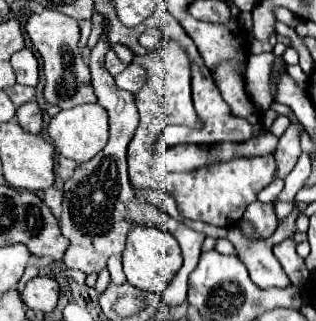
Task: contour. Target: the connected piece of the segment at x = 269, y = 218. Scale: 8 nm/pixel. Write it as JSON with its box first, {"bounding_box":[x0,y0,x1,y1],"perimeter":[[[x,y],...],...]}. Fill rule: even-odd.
{"bounding_box":[243,201,277,237],"perimeter":[[[255,201],[247,207],[243,219],[253,221],[253,225],[257,227],[257,231],[263,237],[271,237],[277,229],[277,215],[275,215],[275,207],[273,205],[265,205],[261,201]]]}

